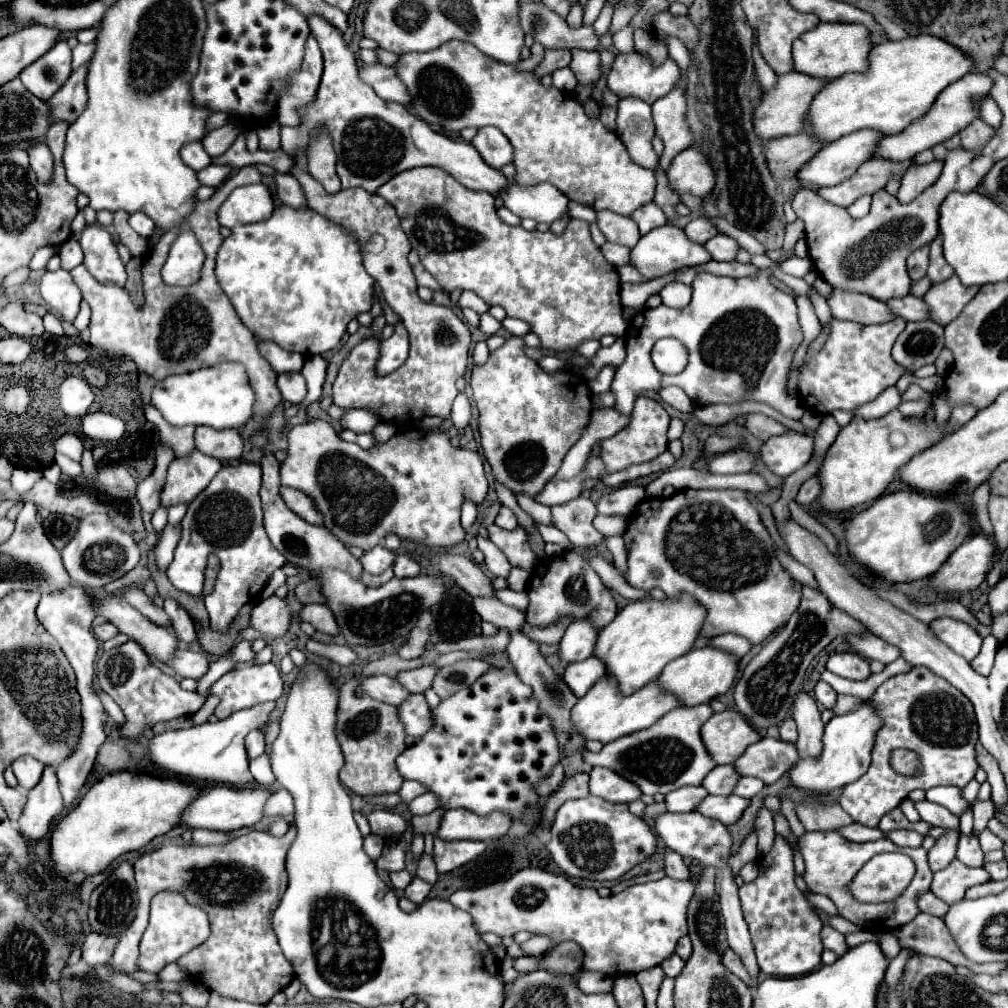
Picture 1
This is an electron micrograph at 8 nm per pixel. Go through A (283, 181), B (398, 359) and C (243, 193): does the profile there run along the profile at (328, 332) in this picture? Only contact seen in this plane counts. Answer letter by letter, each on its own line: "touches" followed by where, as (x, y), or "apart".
A: touches (294, 207)
B: apart
C: touches (256, 221)

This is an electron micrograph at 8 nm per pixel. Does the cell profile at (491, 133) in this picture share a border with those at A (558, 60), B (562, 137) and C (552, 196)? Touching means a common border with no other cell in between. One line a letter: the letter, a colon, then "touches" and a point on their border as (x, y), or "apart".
A: apart
B: touches (503, 135)
C: apart

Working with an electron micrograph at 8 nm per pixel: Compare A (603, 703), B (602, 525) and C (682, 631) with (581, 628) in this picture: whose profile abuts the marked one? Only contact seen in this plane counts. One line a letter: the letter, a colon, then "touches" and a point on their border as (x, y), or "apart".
A: apart
B: apart
C: touches (595, 641)

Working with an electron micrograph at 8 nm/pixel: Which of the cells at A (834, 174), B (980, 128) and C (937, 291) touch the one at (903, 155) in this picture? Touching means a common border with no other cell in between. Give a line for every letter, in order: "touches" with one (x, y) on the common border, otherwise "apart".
A: touches (875, 146)
B: touches (967, 124)
C: apart

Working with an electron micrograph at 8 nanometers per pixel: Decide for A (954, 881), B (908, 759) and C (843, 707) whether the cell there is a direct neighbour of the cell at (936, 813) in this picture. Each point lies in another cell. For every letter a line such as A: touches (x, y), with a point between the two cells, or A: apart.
A: apart
B: apart
C: apart

